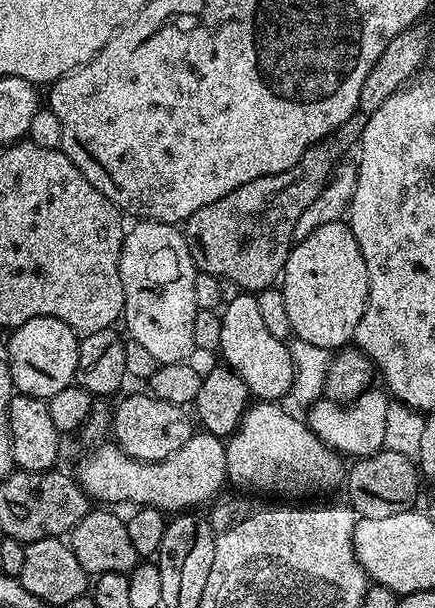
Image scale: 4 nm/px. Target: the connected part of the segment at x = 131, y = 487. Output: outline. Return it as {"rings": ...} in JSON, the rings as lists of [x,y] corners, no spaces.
{"rings":[[[206,431],[192,432],[185,447],[181,447],[181,451],[173,451],[173,455],[160,461],[138,461],[125,455],[125,451],[114,443],[99,443],[92,449],[95,450],[79,465],[77,480],[88,498],[95,500],[96,497],[99,500],[96,502],[99,503],[107,503],[103,501],[132,501],[132,506],[135,507],[150,507],[164,511],[170,511],[170,509],[191,511],[196,508],[194,505],[209,500],[227,481],[226,444],[220,438],[214,437],[212,433]]]}

